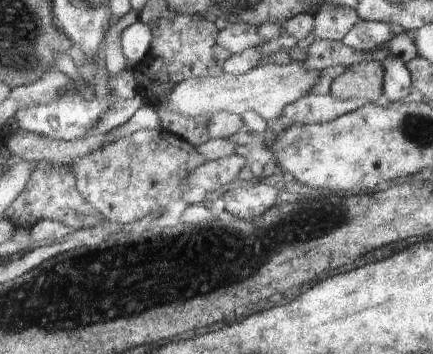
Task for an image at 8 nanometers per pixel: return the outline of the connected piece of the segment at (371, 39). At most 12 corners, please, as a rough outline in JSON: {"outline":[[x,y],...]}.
{"outline":[[359,19],[342,41],[369,52],[394,35],[389,23]]}

